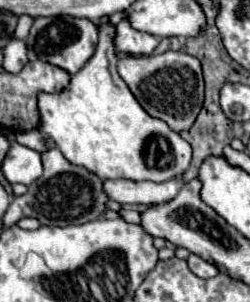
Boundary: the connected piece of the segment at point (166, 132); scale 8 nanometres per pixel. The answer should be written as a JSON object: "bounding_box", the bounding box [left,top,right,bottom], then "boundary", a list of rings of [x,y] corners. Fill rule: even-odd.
{"bounding_box":[38,17,192,181],"boundary":[[[108,17],[100,21],[100,43],[96,47],[96,53],[88,59],[88,63],[70,77],[70,83],[58,91],[58,93],[38,93],[38,131],[44,137],[50,137],[56,147],[62,151],[62,155],[74,163],[90,169],[94,175],[102,179],[114,179],[114,177],[126,177],[132,181],[168,181],[172,177],[184,175],[184,171],[190,165],[192,159],[192,147],[188,141],[184,141],[176,131],[172,131],[164,121],[150,117],[136,97],[130,93],[128,85],[118,77],[116,71],[116,49],[112,43],[114,27],[108,23]]]}

